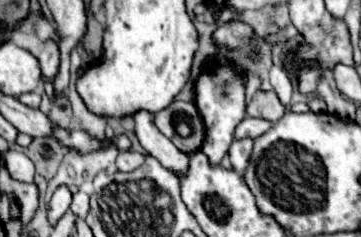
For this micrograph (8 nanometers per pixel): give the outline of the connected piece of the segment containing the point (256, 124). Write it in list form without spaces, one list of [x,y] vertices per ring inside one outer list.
[[[246,118],[242,120],[238,126],[236,126],[236,132],[234,132],[234,138],[240,140],[240,138],[258,138],[262,136],[264,132],[268,132],[272,124],[268,120],[260,120],[260,118]]]

